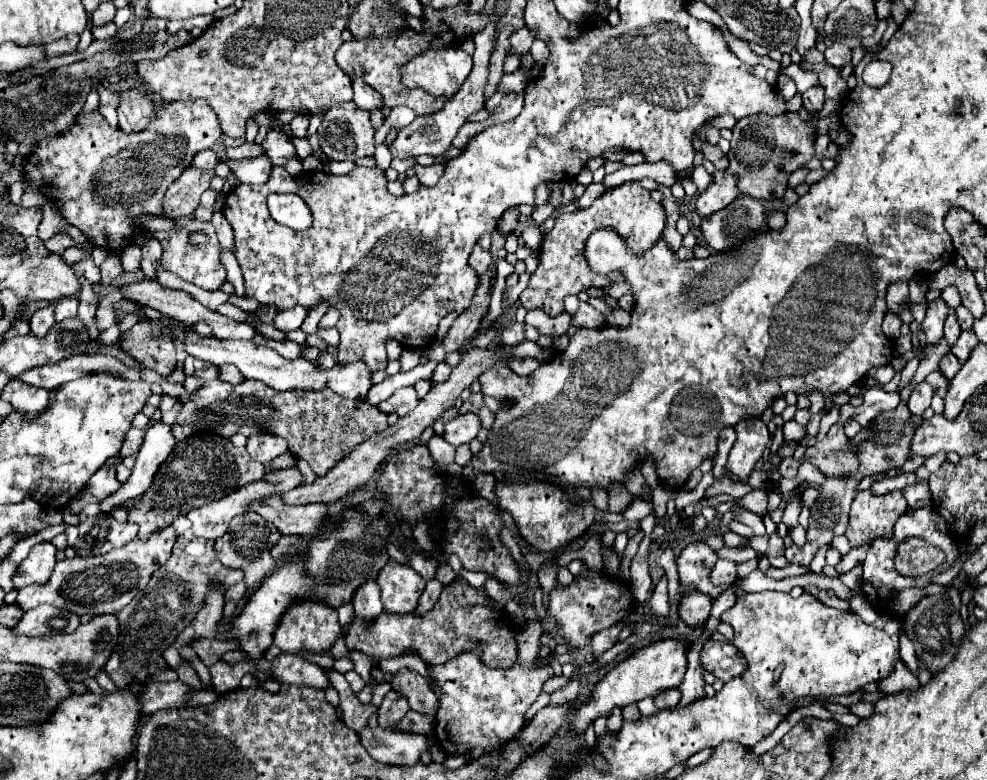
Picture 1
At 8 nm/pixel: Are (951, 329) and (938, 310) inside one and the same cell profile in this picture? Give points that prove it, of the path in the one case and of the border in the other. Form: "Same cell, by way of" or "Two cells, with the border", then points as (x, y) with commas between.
Two cells, with the border (943, 338), (943, 328), (951, 309)

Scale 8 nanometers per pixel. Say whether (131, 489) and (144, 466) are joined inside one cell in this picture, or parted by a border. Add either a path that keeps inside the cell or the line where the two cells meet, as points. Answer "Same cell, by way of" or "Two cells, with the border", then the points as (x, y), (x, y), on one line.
Same cell, by way of (137, 479)

